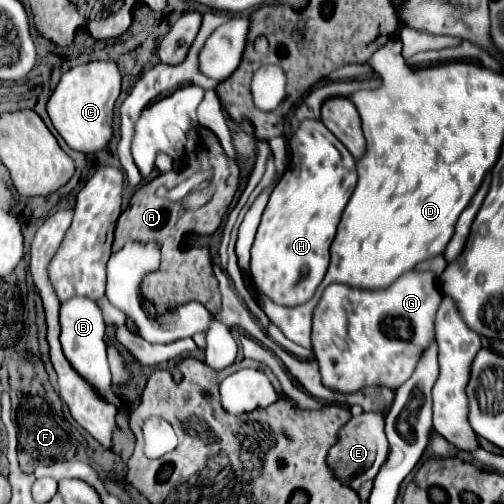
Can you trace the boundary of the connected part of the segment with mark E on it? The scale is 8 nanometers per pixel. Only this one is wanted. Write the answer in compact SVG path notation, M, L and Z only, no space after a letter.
M362 412L360 416L352 416L352 420L340 430L340 440L328 452L328 464L336 472L338 478L342 478L348 486L358 490L364 480L374 478L378 474L386 456L388 456L388 440L386 440L386 434L384 434L384 414L382 412Z

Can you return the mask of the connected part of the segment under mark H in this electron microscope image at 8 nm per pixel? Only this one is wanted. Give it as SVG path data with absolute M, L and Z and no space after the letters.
M304 120L298 130L288 140L290 146L290 162L270 194L266 210L262 214L262 222L256 234L256 242L252 246L252 262L250 274L256 288L268 294L276 304L282 306L298 306L312 298L316 288L320 286L328 260L330 260L330 244L334 240L342 210L356 186L356 160L352 154L336 140L336 136L320 122L320 120Z

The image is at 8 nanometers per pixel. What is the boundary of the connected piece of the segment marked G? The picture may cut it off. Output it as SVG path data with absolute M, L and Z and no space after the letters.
M406 272L392 286L364 290L346 284L330 284L314 314L312 346L320 364L324 386L340 392L356 392L364 386L402 386L420 362L424 350L436 340L434 320L442 292L434 272Z

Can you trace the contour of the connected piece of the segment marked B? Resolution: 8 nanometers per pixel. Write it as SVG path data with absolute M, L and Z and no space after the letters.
M72 298L72 300L64 302L60 308L60 324L62 324L60 342L62 342L64 354L70 360L70 364L78 370L80 376L84 376L92 386L96 386L96 390L104 398L108 398L110 402L120 406L122 400L112 390L112 374L110 374L110 366L108 366L108 358L106 358L106 342L104 342L106 324L104 324L100 306L90 298Z

